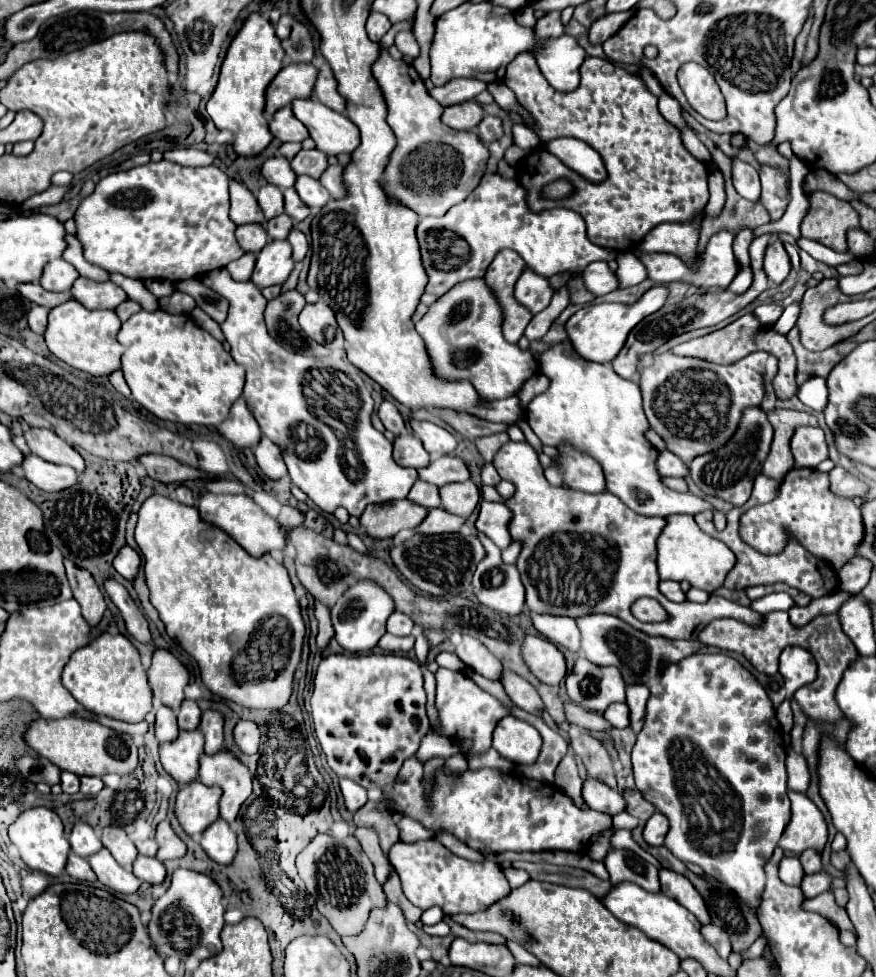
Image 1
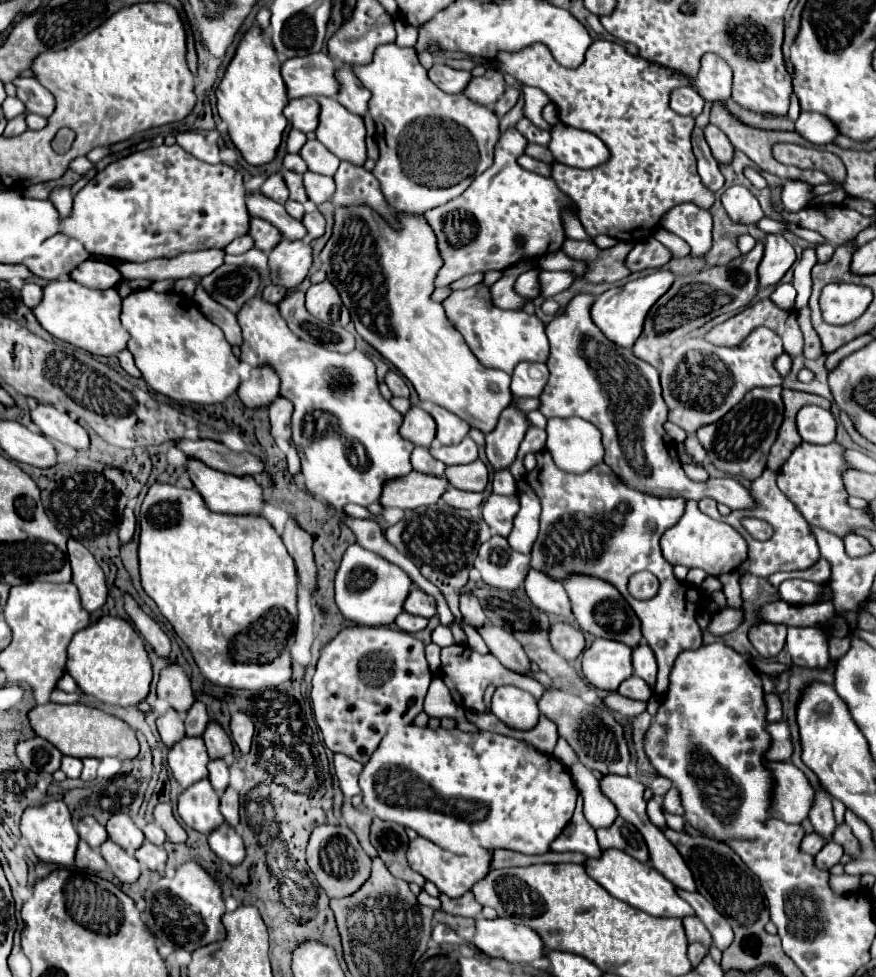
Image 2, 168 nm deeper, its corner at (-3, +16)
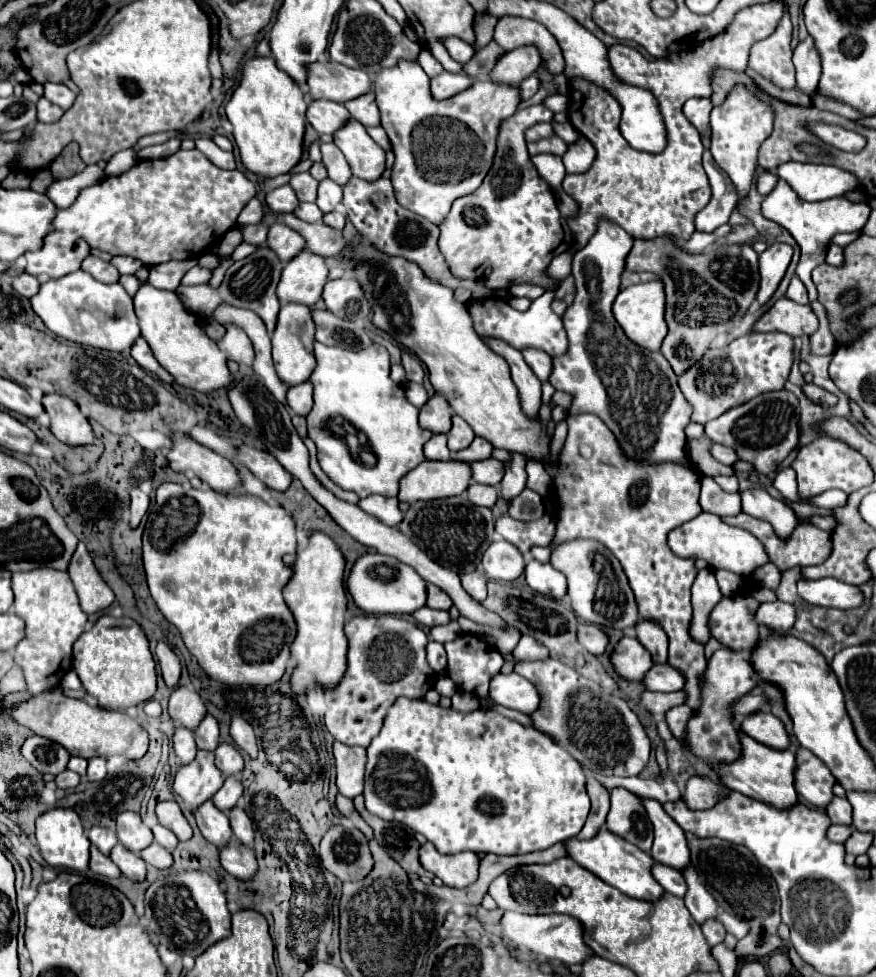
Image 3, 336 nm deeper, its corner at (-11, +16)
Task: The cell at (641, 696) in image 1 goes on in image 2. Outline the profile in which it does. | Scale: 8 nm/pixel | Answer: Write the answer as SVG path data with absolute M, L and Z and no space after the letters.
M638 644L634 648L632 662L634 662L634 674L642 676L642 680L646 680L654 688L658 666L656 666L656 658L654 658L654 652L650 650L650 646L648 644Z

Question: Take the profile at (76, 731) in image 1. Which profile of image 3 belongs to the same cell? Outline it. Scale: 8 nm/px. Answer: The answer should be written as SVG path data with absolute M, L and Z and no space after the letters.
M60 688L42 692L30 698L28 702L22 702L20 706L16 706L14 720L30 728L34 734L62 744L72 756L80 756L80 758L122 754L130 760L138 760L148 750L146 730L128 714L94 708L84 700L74 700L74 698L64 696Z

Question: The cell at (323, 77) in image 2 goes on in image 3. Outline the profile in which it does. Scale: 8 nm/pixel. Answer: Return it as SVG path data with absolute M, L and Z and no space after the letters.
M314 62L310 64L310 68L306 68L306 72L308 94L312 98L326 98L344 104L370 90L370 76L366 72L346 68L338 62Z

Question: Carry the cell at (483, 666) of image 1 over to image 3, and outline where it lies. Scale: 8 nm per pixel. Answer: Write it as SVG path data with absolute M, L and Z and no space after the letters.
M472 572L472 574L462 574L462 586L464 590L478 602L484 602L486 600L486 580L478 576L478 572Z

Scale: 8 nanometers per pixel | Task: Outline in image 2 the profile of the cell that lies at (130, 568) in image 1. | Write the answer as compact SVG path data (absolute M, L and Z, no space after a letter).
M132 504L126 506L124 514L122 514L122 522L120 522L120 542L130 542L134 536L134 528L136 528L136 518L134 518L134 510Z

